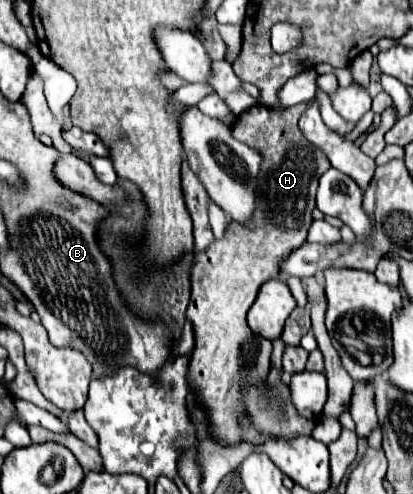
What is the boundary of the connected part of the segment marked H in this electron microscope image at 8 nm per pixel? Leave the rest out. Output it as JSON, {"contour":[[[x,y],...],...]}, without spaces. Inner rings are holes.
{"contour":[[[255,104],[251,106],[247,112],[239,114],[237,120],[233,122],[233,128],[231,128],[231,136],[237,138],[239,142],[245,142],[247,146],[253,146],[255,150],[259,150],[259,154],[263,156],[263,162],[261,162],[261,170],[259,170],[259,176],[257,176],[257,190],[255,190],[255,212],[251,216],[251,220],[247,224],[241,224],[241,222],[231,222],[223,234],[221,240],[213,240],[209,244],[207,250],[203,252],[195,252],[195,258],[193,258],[193,266],[191,266],[191,302],[189,302],[189,308],[187,308],[187,318],[193,322],[193,328],[195,328],[195,350],[193,350],[193,356],[191,356],[191,362],[189,362],[189,370],[187,370],[187,382],[189,386],[193,388],[193,392],[199,396],[199,400],[205,404],[207,408],[207,414],[211,418],[211,426],[207,428],[209,430],[209,436],[213,438],[213,442],[217,444],[223,444],[227,442],[227,446],[237,446],[241,442],[241,428],[239,428],[239,418],[245,416],[245,410],[243,410],[243,396],[241,396],[241,390],[263,380],[267,376],[267,370],[271,366],[271,342],[267,342],[265,338],[257,336],[251,332],[251,328],[247,326],[247,312],[251,308],[251,304],[255,302],[255,296],[257,296],[257,290],[259,286],[265,282],[265,280],[271,280],[271,278],[277,278],[279,276],[279,270],[281,270],[281,262],[283,258],[287,258],[287,254],[291,254],[293,250],[297,250],[305,238],[307,238],[307,230],[313,222],[311,218],[311,212],[315,208],[315,192],[317,192],[317,180],[319,176],[331,166],[327,156],[323,156],[323,152],[319,148],[315,148],[311,142],[307,142],[297,126],[297,120],[299,116],[303,114],[303,110],[307,108],[307,104],[297,104],[297,106],[291,106],[287,110],[273,110],[273,108],[267,108],[267,106],[261,106],[261,104]]]}

